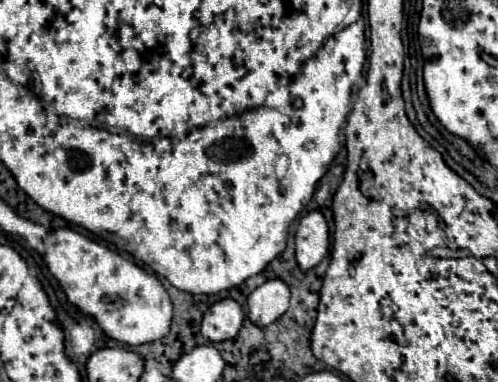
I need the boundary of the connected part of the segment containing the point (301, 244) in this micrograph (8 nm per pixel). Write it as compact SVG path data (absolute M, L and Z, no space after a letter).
M310 211L301 217L295 234L295 257L306 273L316 267L330 250L329 227L320 211Z

